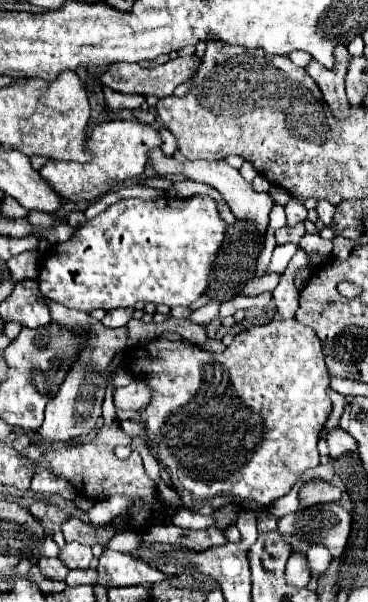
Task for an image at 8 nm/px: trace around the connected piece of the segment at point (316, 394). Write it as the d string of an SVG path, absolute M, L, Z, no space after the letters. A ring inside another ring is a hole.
M272 319L268 325L262 327L252 327L246 329L244 333L236 335L234 341L228 345L228 349L224 353L212 353L212 351L204 351L198 345L188 345L184 341L152 341L144 347L132 347L126 351L124 357L124 365L130 373L134 373L136 377L144 379L150 387L154 387L156 395L152 399L152 403L140 411L140 417L144 421L144 425L136 423L136 421L122 421L122 429L124 433L128 433L130 437L138 435L142 439L152 437L154 441L154 457L158 461L162 461L166 465L166 469L170 469L170 479L172 479L172 487L180 493L184 507L188 509L194 501L202 501L202 499L212 499L218 495L234 495L240 497L244 501L244 505L256 505L256 507L268 507L272 501L276 501L278 497L290 493L290 489L294 487L294 483L312 467L320 465L320 455L316 449L320 431L332 411L332 403L326 395L326 387L328 387L328 369L324 363L324 355L322 355L322 347L320 347L320 339L316 337L316 333L298 323L296 319Z

